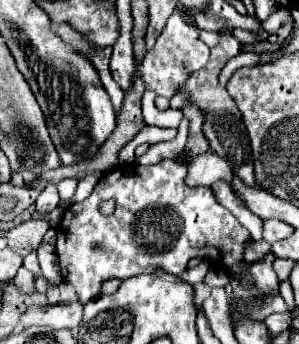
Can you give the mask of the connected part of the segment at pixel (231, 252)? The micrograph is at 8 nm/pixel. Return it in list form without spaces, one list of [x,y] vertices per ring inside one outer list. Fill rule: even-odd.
[[[163,159],[163,161],[159,161],[159,163],[155,163],[155,165],[147,165],[147,167],[143,167],[143,165],[139,165],[139,163],[135,163],[135,167],[133,167],[133,165],[119,165],[119,167],[115,167],[113,171],[105,173],[105,175],[99,179],[99,183],[95,185],[93,193],[91,193],[85,201],[75,203],[75,205],[71,205],[71,207],[65,209],[65,213],[63,213],[63,217],[61,217],[61,223],[57,225],[57,245],[55,245],[55,247],[57,247],[57,257],[59,257],[59,265],[61,265],[63,279],[65,279],[67,283],[71,283],[71,285],[77,289],[81,303],[87,303],[87,301],[99,297],[101,285],[103,285],[105,281],[109,281],[109,279],[125,281],[125,279],[129,279],[129,277],[133,277],[133,275],[143,275],[143,273],[149,275],[149,273],[157,273],[157,271],[163,271],[163,273],[169,273],[169,275],[179,275],[179,273],[183,273],[183,271],[187,269],[187,263],[189,263],[193,257],[207,257],[207,259],[211,259],[211,263],[213,263],[215,267],[223,267],[223,269],[227,269],[227,267],[231,267],[231,265],[235,265],[235,263],[243,263],[245,241],[249,241],[249,237],[251,237],[249,231],[247,231],[223,205],[217,203],[217,199],[215,199],[211,187],[187,187],[187,185],[183,183],[185,173],[187,173],[185,163],[177,163],[177,161],[173,161],[173,159]],[[107,199],[115,199],[115,213],[113,213],[113,215],[103,215],[103,213],[99,213],[99,205],[101,205],[103,201],[107,201]]]

